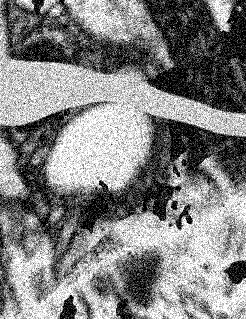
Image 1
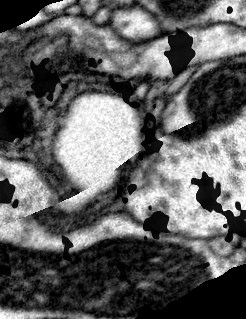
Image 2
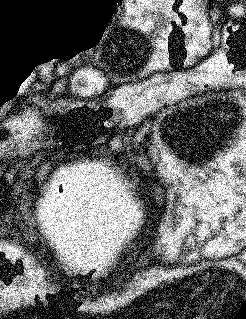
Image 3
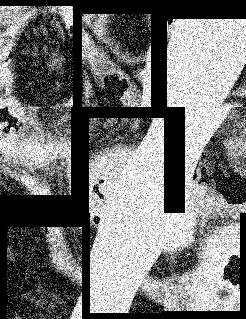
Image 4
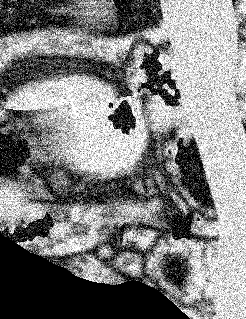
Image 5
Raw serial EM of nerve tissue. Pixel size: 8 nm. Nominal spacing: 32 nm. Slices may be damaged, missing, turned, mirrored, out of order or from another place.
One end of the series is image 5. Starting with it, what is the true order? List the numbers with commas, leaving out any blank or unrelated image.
5, 4, 2, 3, 1

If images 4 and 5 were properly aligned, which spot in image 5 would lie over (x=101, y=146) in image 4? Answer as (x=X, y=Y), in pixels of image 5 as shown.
(x=147, y=151)

